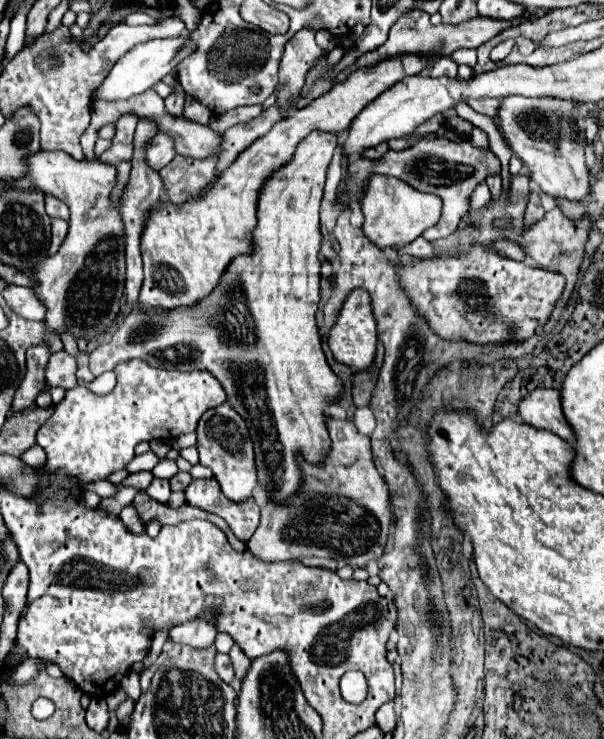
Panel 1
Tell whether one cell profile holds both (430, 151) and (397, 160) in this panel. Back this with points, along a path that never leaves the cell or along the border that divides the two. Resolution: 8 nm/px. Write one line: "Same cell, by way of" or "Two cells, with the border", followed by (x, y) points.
Same cell, by way of (413, 155)

